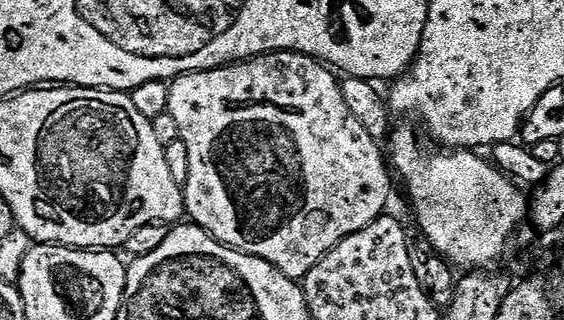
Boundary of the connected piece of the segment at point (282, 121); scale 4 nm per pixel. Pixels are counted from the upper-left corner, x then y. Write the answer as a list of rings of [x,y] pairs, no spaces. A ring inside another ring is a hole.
[[[273,51],[270,55],[257,55],[240,63],[231,63],[227,67],[217,67],[213,71],[193,71],[189,75],[178,75],[169,83],[168,114],[175,117],[175,125],[179,125],[181,139],[187,145],[187,157],[191,160],[191,173],[187,173],[187,181],[183,185],[185,193],[185,215],[196,226],[203,228],[213,239],[223,245],[233,247],[248,255],[267,261],[275,269],[279,269],[288,279],[304,280],[305,274],[339,241],[351,237],[351,233],[359,233],[359,229],[367,229],[371,221],[386,214],[389,194],[393,191],[393,179],[390,164],[382,144],[376,143],[359,125],[355,113],[347,107],[343,99],[342,80],[326,64],[309,55],[301,55],[298,51]]]

